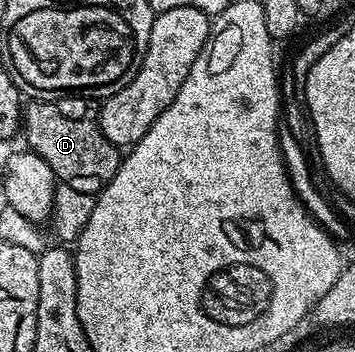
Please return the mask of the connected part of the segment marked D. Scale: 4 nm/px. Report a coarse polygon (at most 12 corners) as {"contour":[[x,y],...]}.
{"contour":[[28,101],[21,130],[62,185],[98,195],[120,147],[98,121]]}

